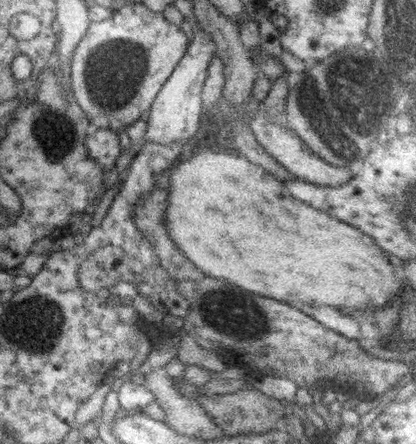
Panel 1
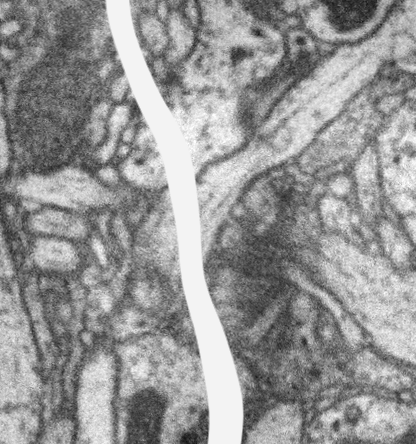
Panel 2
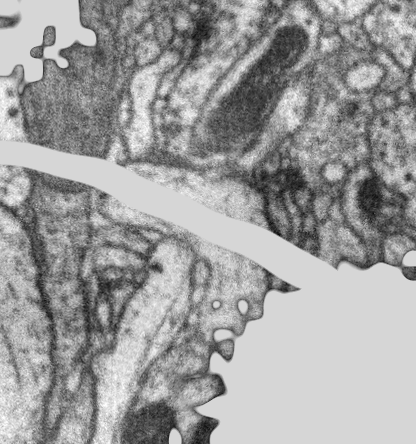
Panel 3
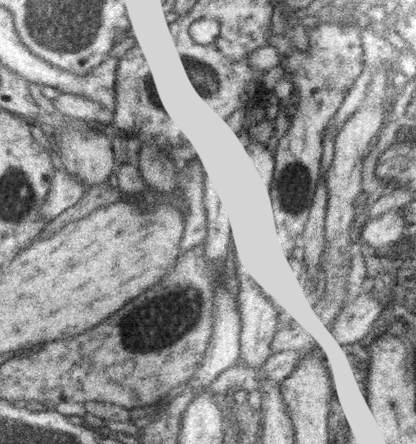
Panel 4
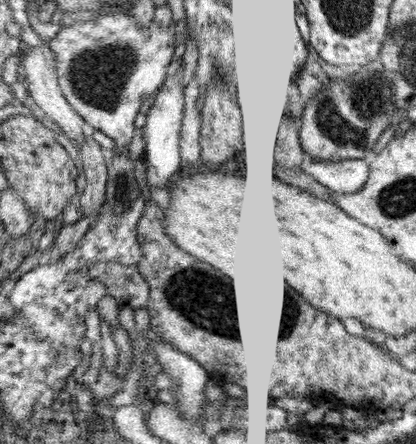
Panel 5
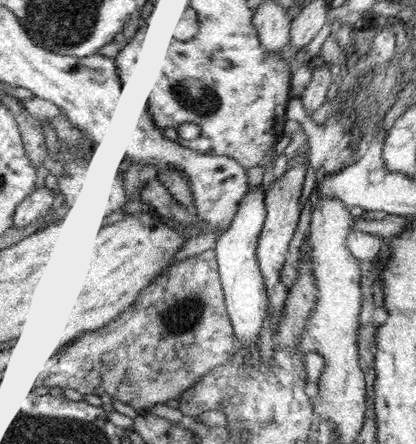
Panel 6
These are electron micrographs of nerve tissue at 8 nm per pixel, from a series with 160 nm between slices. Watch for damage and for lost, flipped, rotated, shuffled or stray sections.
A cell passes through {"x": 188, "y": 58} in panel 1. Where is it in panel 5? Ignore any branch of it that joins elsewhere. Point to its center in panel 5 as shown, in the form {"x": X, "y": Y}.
{"x": 163, "y": 122}

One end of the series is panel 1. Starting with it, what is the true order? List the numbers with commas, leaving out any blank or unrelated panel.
1, 5, 4, 6, 2, 3

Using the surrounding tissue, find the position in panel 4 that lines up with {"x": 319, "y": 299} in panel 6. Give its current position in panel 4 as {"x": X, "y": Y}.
{"x": 321, "y": 294}

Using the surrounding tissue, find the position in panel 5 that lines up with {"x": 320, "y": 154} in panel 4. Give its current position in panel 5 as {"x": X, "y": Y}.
{"x": 103, "y": 158}

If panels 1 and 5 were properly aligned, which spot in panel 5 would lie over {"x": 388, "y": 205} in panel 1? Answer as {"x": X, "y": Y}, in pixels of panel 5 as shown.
{"x": 391, "y": 197}

